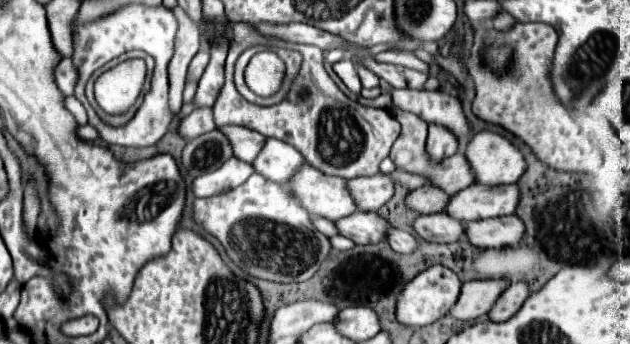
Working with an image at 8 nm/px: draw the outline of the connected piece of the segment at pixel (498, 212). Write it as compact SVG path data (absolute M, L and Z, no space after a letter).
M474 184L456 192L450 198L446 212L460 222L508 216L514 214L518 198L520 198L520 190L516 184L510 186Z

